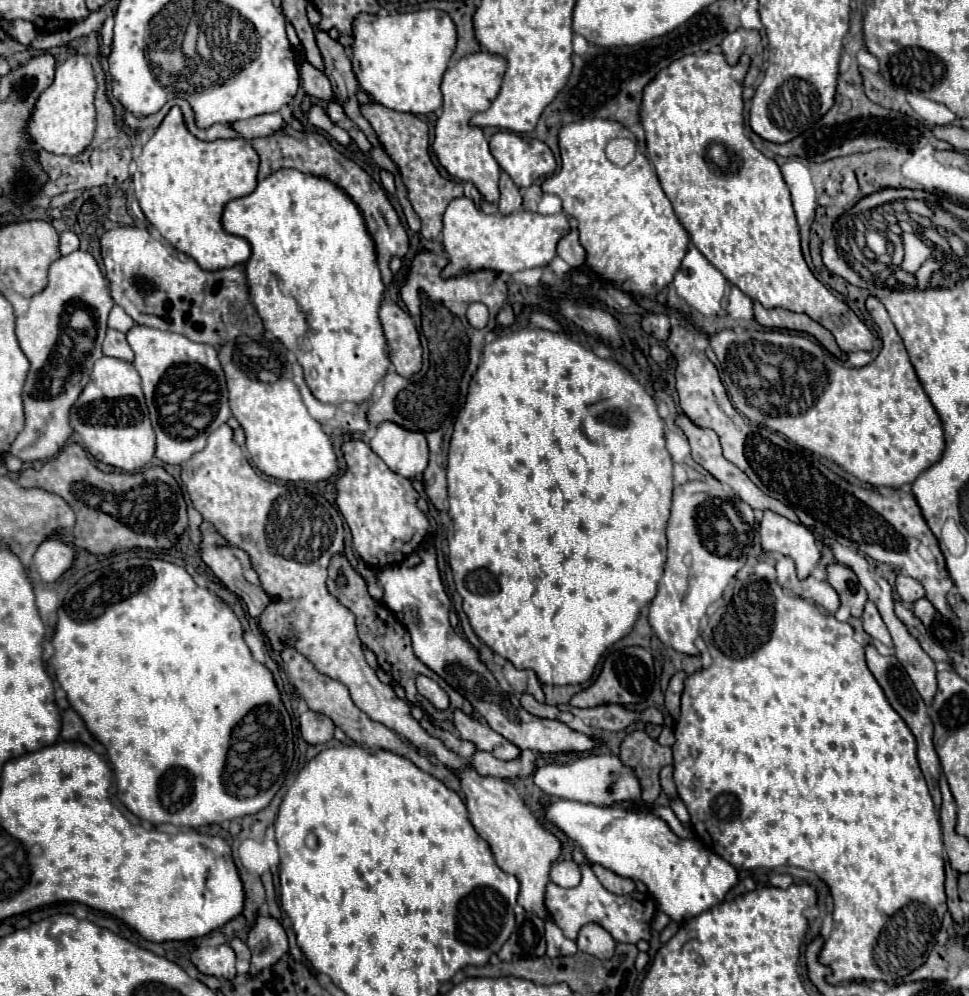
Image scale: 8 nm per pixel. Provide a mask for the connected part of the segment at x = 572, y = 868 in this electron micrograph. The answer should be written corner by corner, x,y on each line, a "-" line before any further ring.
564,860
564,862
556,862
550,868
550,880
562,888
570,888
576,886
580,882
580,874
578,874
578,864
572,860

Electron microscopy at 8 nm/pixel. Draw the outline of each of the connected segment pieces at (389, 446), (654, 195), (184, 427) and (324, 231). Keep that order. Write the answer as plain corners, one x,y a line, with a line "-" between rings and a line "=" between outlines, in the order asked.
382,422
370,440
370,448
386,462
396,474
414,480
428,466
426,438
418,432
402,430
394,422
=
588,118
562,126
558,136
562,168
544,180
542,190
556,194
562,200
564,212
578,220
580,242
588,254
586,264
598,270
604,284
610,282
614,288
648,298
672,282
688,252
690,236
678,222
644,154
638,154
632,164
624,168
606,158
606,144
622,136
632,134
614,120
=
138,324
126,336
136,354
134,368
142,378
142,390
156,432
156,458
178,466
202,450
208,436
232,416
218,352
214,346
196,344
182,334
=
282,168
276,170
274,174
266,176
262,182
258,182
258,188
242,198
230,200
224,208
222,214
222,226
226,232
242,236
250,242
252,246
252,256
246,264
246,274
248,274
248,282
250,282
250,300
254,302
260,318
264,320
264,328
268,332
272,332
288,350
292,350
304,370
304,378
306,384
310,386
312,394
324,402
324,404
334,404
340,406
342,402
366,402
374,390
374,386
384,378
384,374
388,372
390,366
390,352
388,352
388,344
386,344
386,336
378,318
378,310
380,310
380,302
384,298
384,284
380,278
380,270
378,270
378,262
376,262
376,250
374,250
374,240
366,230
366,222
362,218
362,212
358,210
358,206
352,202
352,198
336,184
332,184
326,178
320,176
312,176
312,174
302,174
300,170
292,170
292,168

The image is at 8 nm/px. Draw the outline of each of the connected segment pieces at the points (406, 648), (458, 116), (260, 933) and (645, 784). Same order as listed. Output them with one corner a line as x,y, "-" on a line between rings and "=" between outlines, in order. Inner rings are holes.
336,556
336,558
332,560
332,564
330,564
328,570
330,570
330,576
328,576
328,590
330,590
330,594
334,594
348,610
352,610
352,612
356,614
356,626
358,626
358,636
360,636
360,640
376,654
380,668
382,668
386,674
390,674
390,676
406,690
406,700
412,702
412,704
414,704
414,702
422,704
422,706
426,708
428,716
432,716
434,720
442,720
442,718
450,716
452,710
456,710
456,708
460,708
460,710
466,712
466,714
472,714
470,702
468,702
462,694
458,694
452,686
448,686
436,672
432,672
426,664
422,664
422,662
414,656
414,652
412,652
412,640
410,640
408,630
392,616
392,612
390,612
386,606
382,608
380,602
374,602
374,600
372,600
372,596
368,594
366,582
362,580
362,576
356,574
356,570
350,566
350,562
348,562
344,556
-
338,576
344,576
344,578
346,578
346,584
344,584
344,586
336,584
-
418,674
426,674
426,676
430,676
432,680
436,680
440,686
444,686
446,694
450,696
450,708
448,708
446,712
438,712
438,710
432,708
424,698
420,698
420,694
418,694
418,690
416,690
416,686
414,686
414,680
416,680
=
480,50
476,54
460,58
456,64
452,64
442,80
442,94
444,94
444,106
442,116
436,122
436,134
434,134
434,152
438,156
438,162
448,170
450,176
472,182
478,192
488,202
498,202
498,178
500,178
500,166
490,154
488,140
478,126
470,126
470,118
478,112
484,112
490,108
492,100
500,92
500,84
506,72
506,58
=
260,916
248,934
248,948
252,952
248,976
256,978
288,952
288,938
278,920
=
636,730
622,740
620,758
636,770
642,782
642,800
652,806
662,790
658,774
664,766
672,764
672,748
658,744
644,730

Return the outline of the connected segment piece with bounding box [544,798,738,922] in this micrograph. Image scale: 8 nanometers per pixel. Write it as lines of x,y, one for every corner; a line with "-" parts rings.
562,798
544,804
544,816
578,844
590,864
600,864
618,876
640,880
658,900
658,908
674,922
690,920
718,906
726,892
738,882
734,866
706,850
694,840
678,838
664,820
648,810
602,808

